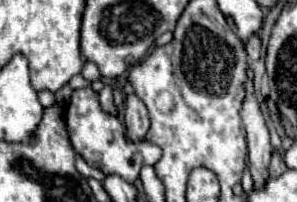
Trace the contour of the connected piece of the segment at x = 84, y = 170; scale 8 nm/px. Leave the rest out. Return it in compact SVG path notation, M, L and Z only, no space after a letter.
M77 156L77 160L75 160L75 166L77 166L77 170L79 170L79 174L81 176L85 176L85 178L95 178L95 180L103 180L103 172L99 172L99 170L95 170L93 166L89 166L81 156Z

